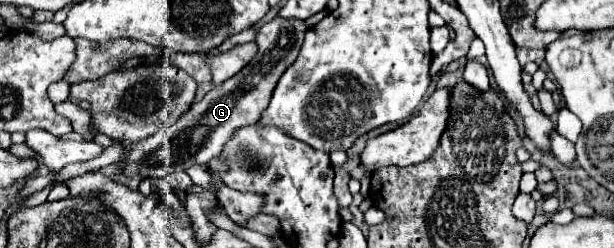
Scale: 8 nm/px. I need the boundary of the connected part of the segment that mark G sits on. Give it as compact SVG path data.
M275 16L271 22L263 24L257 32L257 46L259 46L259 52L257 56L251 60L251 64L247 64L239 74L235 74L233 78L229 78L227 82L215 86L211 92L207 92L207 96L201 100L201 102L195 102L191 110L187 110L175 124L171 126L165 126L161 128L157 134L137 142L133 148L131 148L131 156L121 162L123 168L125 168L125 174L127 176L135 176L135 174L141 174L143 178L165 178L169 176L171 172L177 172L177 170L187 170L191 168L193 164L207 164L213 156L217 156L223 148L223 144L231 138L231 134L241 128L241 126L247 126L251 122L257 122L257 118L263 114L263 110L269 106L269 100L271 100L271 94L279 82L279 78L283 76L283 72L295 62L295 58L299 56L299 50L303 46L303 38L305 38L305 32L307 32L307 24L305 20L297 20L297 18L279 18Z

